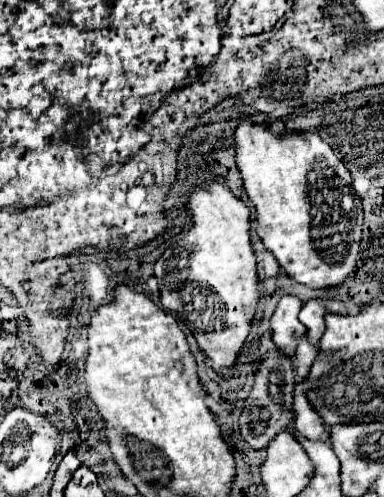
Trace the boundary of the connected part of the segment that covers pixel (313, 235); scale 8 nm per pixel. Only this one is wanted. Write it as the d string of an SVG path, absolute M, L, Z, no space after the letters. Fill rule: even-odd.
M248 118L238 120L234 134L236 140L236 164L244 178L244 188L250 202L256 208L256 232L264 246L274 254L286 276L310 288L334 288L340 286L348 274L356 270L360 242L364 232L364 208L352 186L352 174L332 148L316 134L286 134L276 136L264 126L250 124Z

